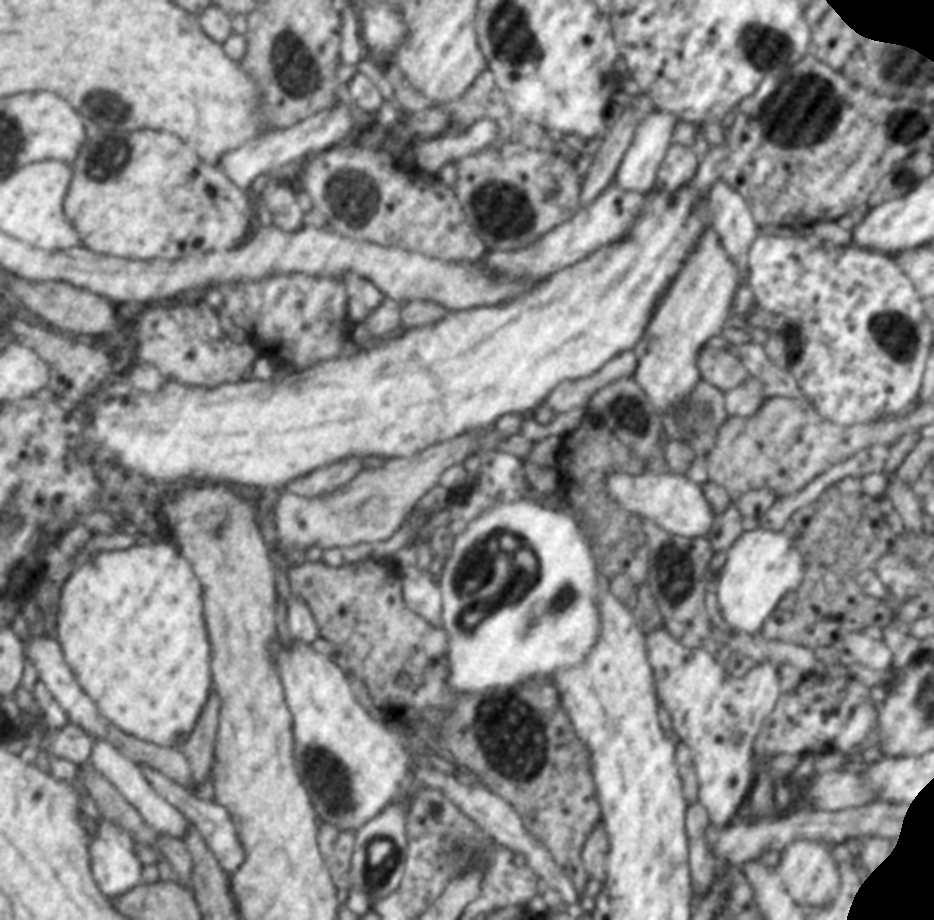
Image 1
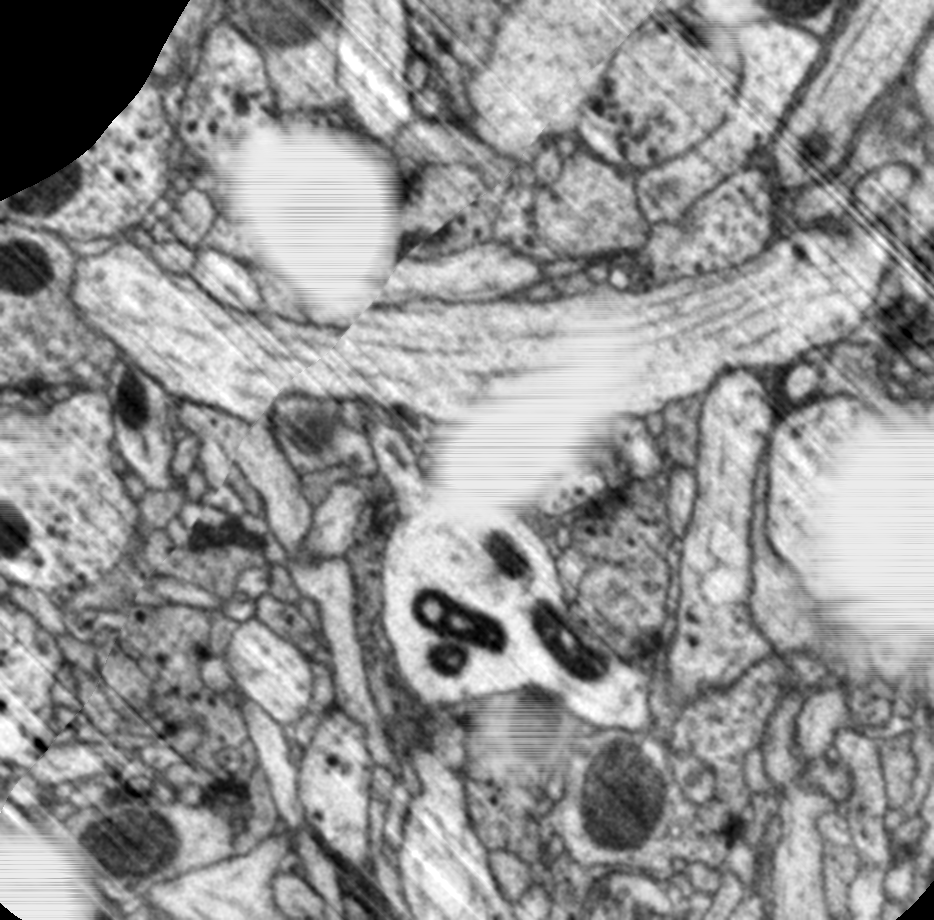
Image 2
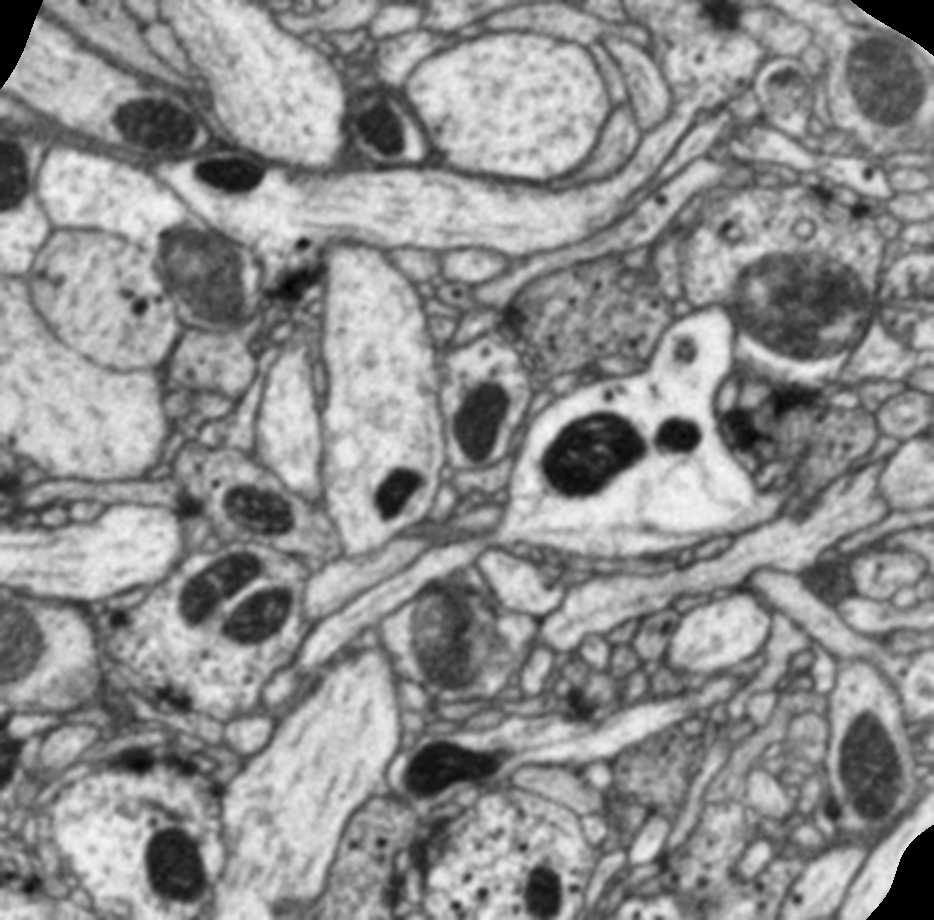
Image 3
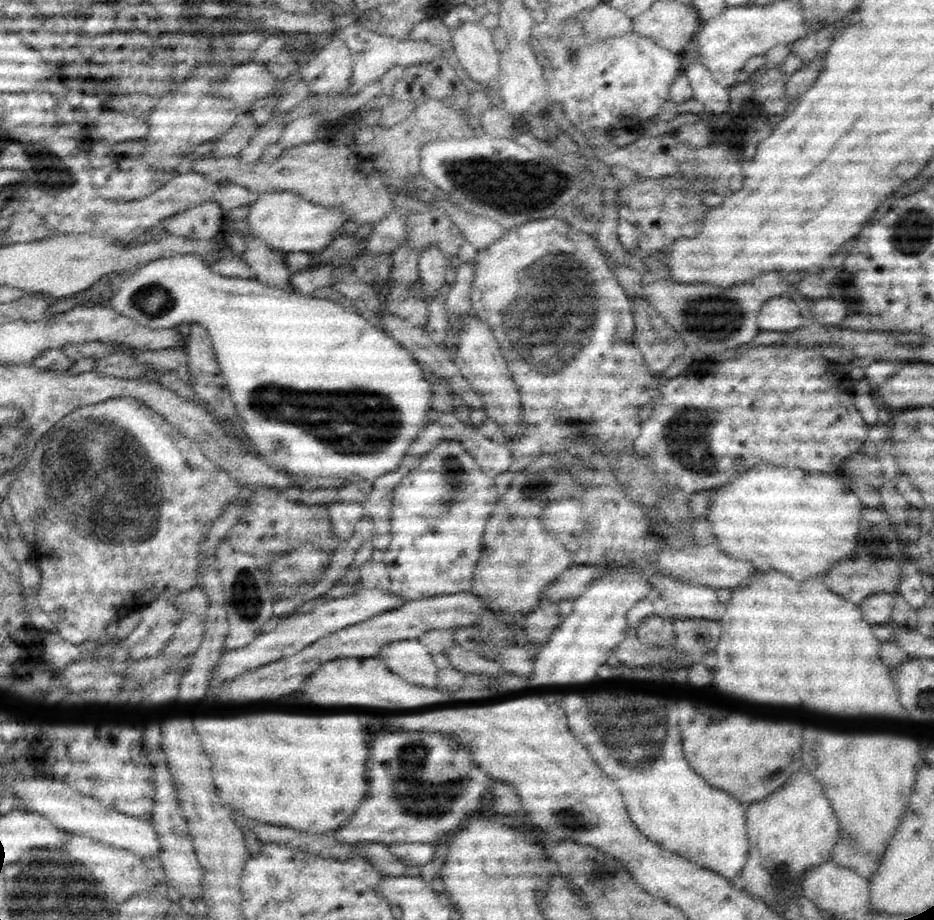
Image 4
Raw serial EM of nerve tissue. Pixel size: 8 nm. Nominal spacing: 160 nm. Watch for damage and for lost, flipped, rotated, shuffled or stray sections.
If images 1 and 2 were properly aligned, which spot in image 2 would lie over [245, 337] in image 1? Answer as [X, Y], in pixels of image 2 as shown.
[639, 253]

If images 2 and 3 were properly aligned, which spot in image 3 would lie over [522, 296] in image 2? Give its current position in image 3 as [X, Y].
[315, 418]

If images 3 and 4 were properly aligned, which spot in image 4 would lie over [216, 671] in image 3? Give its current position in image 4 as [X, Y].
[783, 380]

